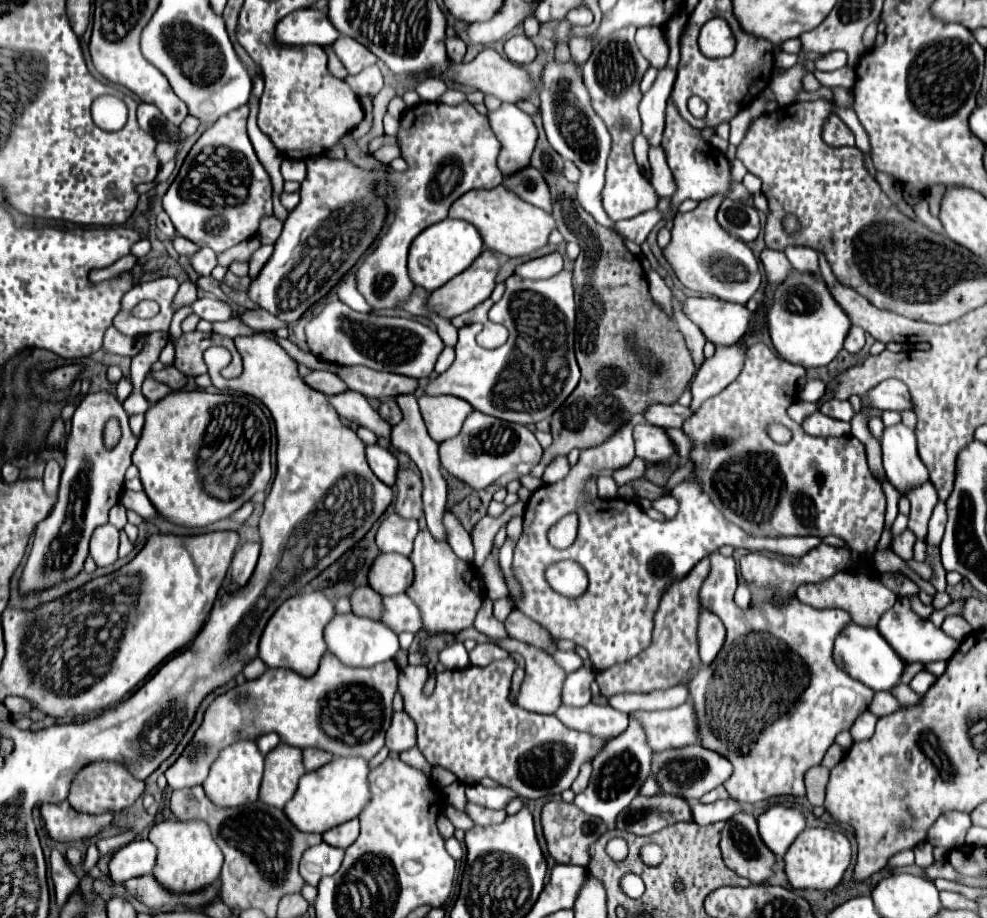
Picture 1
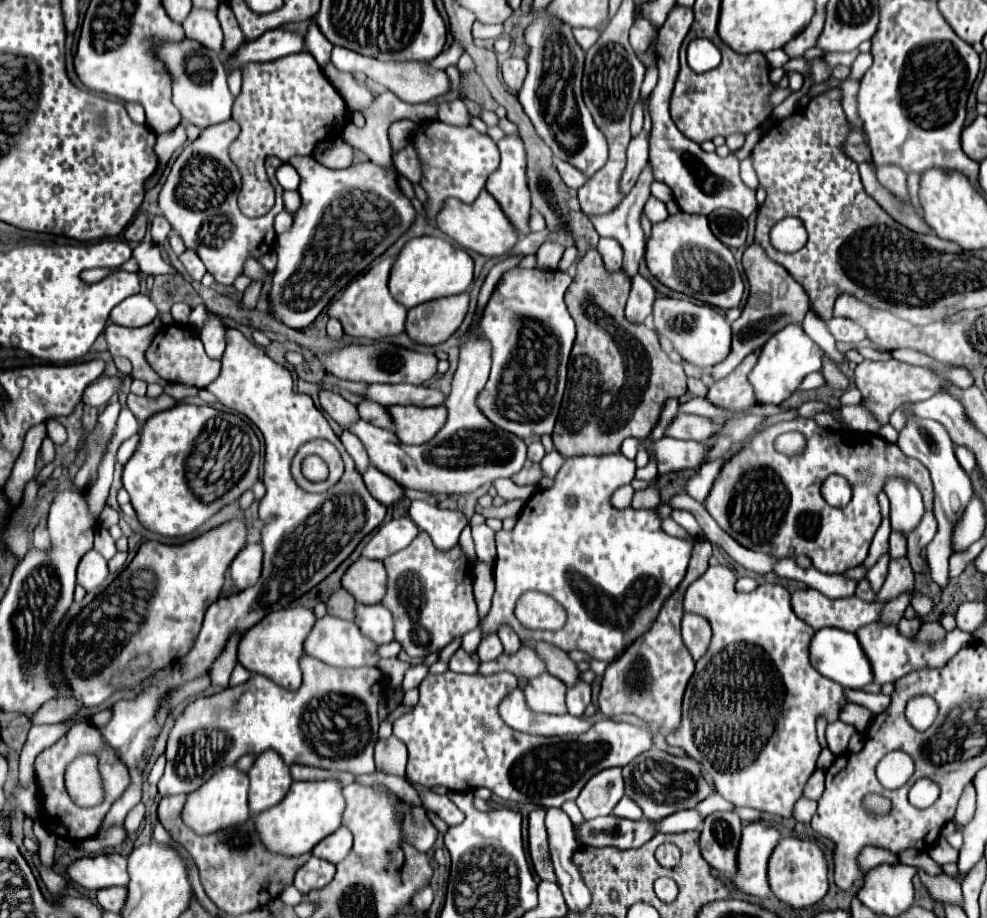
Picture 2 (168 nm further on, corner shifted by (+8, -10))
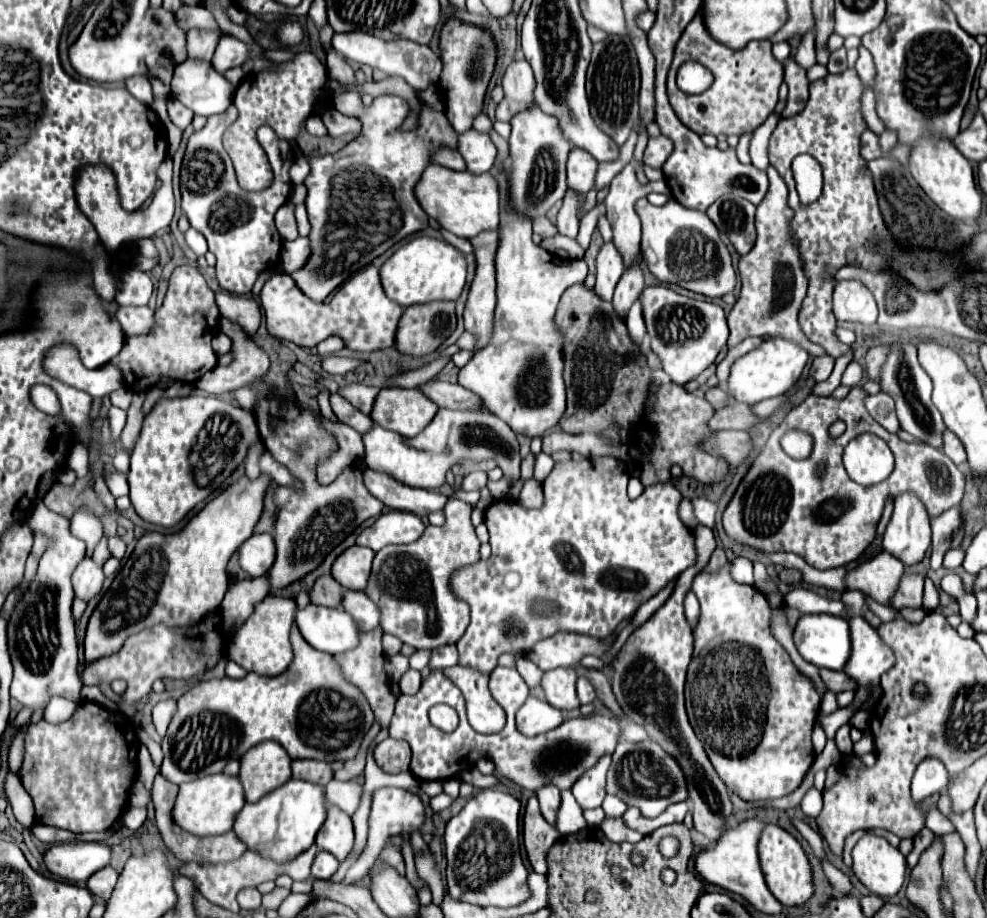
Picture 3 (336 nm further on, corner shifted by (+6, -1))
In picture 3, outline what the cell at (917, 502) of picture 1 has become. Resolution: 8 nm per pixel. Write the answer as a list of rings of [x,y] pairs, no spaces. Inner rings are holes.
[[[957,507],[947,509],[945,513],[931,519],[932,551],[929,557],[931,569],[939,569],[943,565],[945,553],[949,551],[949,537],[957,533],[957,525],[961,525],[961,511]]]

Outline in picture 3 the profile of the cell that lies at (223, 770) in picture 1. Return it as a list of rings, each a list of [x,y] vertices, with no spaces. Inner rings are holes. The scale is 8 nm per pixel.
[[[215,773],[205,775],[197,781],[179,785],[179,795],[173,807],[173,819],[183,829],[189,829],[189,833],[197,833],[199,837],[207,835],[221,835],[233,829],[237,813],[245,805],[245,793],[239,777],[227,775],[227,773]]]

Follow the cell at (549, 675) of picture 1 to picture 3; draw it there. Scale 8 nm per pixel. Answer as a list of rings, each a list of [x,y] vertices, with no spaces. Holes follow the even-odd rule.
[[[553,669],[543,673],[541,687],[545,693],[545,699],[557,707],[557,709],[575,709],[579,707],[577,693],[575,693],[575,673],[573,669]]]

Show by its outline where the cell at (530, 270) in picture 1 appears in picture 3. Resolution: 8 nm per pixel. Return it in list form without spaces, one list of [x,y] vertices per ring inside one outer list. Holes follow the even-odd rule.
[[[567,191],[565,199],[563,199],[563,207],[557,215],[557,233],[559,235],[567,235],[571,239],[577,237],[579,231],[579,219],[577,219],[577,195],[573,191]]]

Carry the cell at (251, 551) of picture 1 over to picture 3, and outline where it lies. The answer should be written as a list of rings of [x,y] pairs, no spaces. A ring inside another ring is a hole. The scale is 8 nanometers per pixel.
[[[269,533],[251,535],[239,547],[239,565],[251,577],[265,575],[271,569],[273,561],[275,561],[275,545],[273,545],[273,537]]]

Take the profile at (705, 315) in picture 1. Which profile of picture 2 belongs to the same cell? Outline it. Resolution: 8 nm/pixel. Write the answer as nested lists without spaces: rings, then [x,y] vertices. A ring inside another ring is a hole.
[[[657,298],[653,304],[653,328],[659,336],[667,338],[679,358],[691,366],[711,368],[727,358],[731,348],[731,324],[727,318],[711,306],[699,306],[691,300]]]

